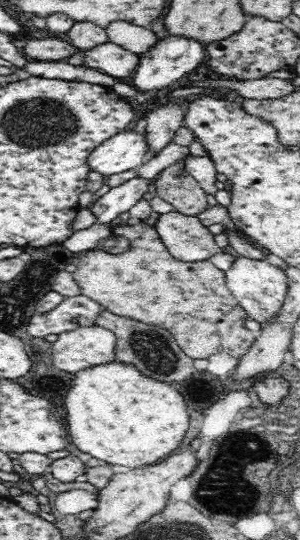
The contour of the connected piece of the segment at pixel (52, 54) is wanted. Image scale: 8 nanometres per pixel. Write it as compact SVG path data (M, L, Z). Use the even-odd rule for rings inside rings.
M50 37L27 41L21 53L29 61L63 61L70 59L72 54L78 54L78 48L72 43Z

